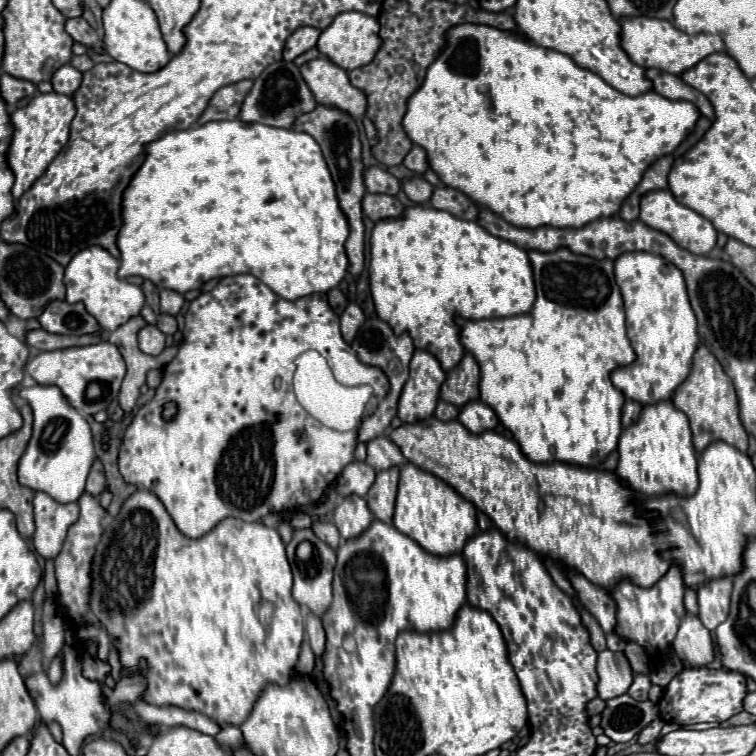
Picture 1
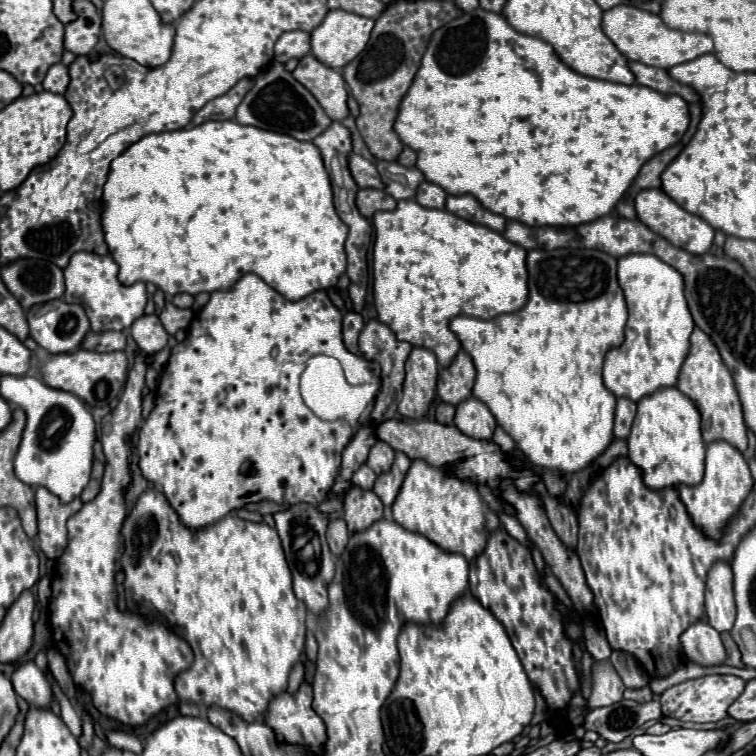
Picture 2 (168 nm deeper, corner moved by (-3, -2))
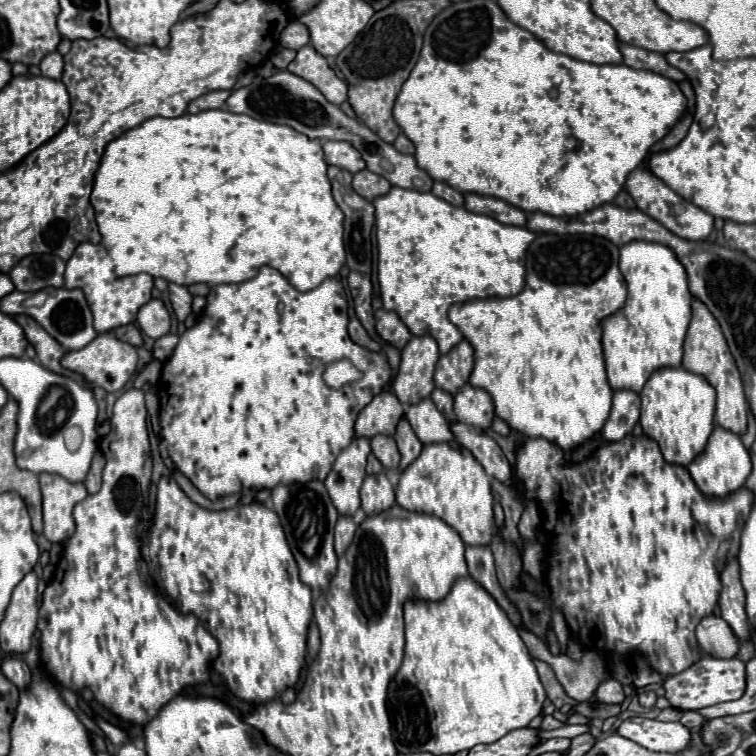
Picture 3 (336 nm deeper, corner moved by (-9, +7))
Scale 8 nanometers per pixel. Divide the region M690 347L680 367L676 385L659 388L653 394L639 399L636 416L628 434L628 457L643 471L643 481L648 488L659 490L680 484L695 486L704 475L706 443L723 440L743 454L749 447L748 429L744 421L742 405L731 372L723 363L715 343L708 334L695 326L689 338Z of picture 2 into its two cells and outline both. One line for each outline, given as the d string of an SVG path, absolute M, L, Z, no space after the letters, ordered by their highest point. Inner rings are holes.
M695 326L689 338L690 347L680 367L676 388L695 402L701 413L701 431L705 443L723 440L743 454L749 447L748 429L744 421L742 405L731 372L723 363L715 343L708 334Z
M676 385L659 388L653 394L639 399L636 416L626 441L628 457L643 471L643 481L648 488L659 490L680 484L695 486L703 480L706 443L702 438L701 413L695 402L678 390Z

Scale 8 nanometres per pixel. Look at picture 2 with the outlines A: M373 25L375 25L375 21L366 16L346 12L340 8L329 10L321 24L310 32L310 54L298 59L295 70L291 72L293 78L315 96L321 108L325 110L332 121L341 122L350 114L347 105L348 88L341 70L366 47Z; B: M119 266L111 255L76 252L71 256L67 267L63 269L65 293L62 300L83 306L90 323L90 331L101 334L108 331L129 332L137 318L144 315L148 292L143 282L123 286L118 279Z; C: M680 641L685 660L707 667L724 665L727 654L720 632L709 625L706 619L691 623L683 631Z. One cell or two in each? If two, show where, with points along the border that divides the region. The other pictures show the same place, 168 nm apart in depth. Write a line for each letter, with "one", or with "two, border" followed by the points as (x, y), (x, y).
A: two, border (310, 53), (322, 63), (340, 71)
B: one
C: one

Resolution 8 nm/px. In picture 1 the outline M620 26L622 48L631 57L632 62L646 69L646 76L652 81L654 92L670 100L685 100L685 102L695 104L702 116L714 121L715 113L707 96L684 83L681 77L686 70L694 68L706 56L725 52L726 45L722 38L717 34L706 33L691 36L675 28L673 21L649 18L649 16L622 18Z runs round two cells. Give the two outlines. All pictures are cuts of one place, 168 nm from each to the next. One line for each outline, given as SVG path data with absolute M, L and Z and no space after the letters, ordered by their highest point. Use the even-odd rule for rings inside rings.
M637 16L622 18L621 46L626 51L632 62L645 69L656 68L668 74L682 77L690 68L704 60L710 54L725 52L726 45L717 34L696 34L691 36L674 27L673 21Z
M656 68L646 69L646 76L652 81L654 92L660 94L660 96L670 100L685 100L685 102L695 104L702 116L714 121L715 113L707 96L684 83L680 76L668 74L668 72L662 72Z

